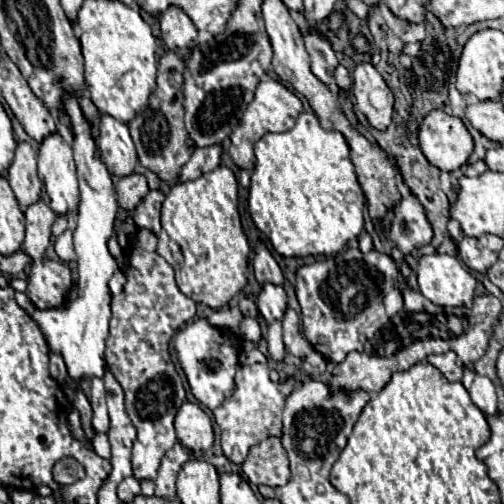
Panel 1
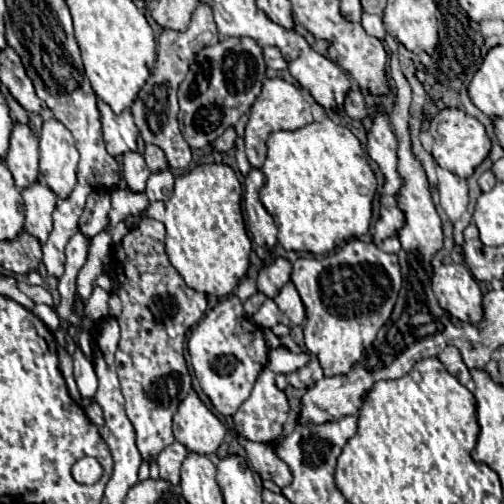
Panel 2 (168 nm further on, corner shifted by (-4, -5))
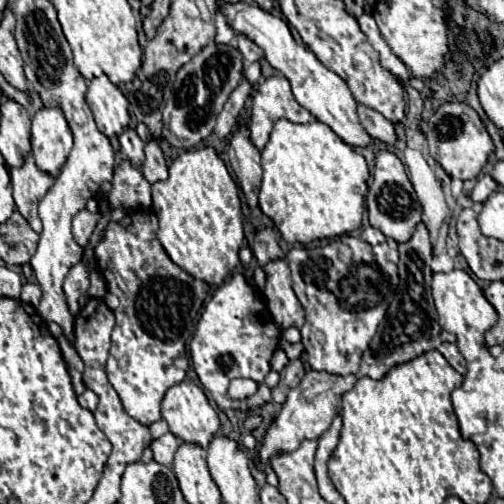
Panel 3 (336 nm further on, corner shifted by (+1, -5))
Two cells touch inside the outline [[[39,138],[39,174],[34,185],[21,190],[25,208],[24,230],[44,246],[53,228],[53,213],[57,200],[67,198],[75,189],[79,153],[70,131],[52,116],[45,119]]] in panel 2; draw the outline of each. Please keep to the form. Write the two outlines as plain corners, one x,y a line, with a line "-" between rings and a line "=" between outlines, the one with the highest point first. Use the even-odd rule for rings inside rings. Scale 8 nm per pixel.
52,116
45,119
39,138
39,174
58,200
75,189
79,153
70,131
=
39,177
34,185
21,190
23,208
25,208
24,230
44,246
53,228
53,213
58,197

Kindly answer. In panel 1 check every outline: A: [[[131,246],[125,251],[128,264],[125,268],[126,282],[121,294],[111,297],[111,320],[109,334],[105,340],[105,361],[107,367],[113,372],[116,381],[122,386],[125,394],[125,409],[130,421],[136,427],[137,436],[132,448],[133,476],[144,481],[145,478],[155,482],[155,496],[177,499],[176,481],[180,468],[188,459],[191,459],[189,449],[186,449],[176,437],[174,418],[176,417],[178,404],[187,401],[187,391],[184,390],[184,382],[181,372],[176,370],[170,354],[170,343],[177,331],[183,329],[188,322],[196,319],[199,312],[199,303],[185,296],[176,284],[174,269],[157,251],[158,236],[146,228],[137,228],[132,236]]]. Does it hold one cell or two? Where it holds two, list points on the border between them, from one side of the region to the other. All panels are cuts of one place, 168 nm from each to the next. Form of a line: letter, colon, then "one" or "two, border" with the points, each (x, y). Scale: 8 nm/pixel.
A: two, border (177, 440), (161, 456), (154, 480)

